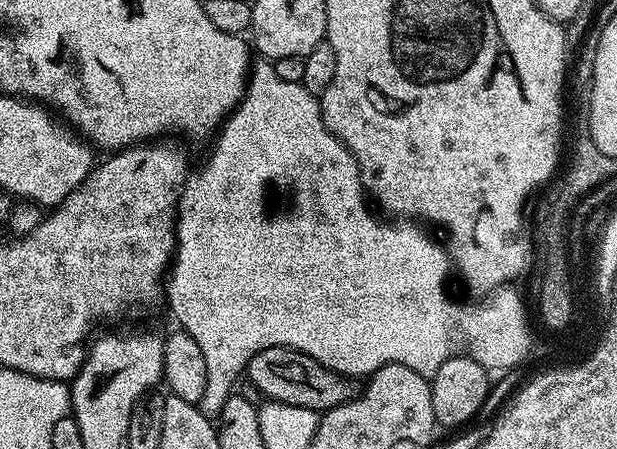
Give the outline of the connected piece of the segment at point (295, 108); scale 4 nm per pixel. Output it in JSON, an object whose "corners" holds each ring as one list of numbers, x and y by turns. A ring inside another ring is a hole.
{"corners":[[260,59,251,66,250,69,250,80,248,82,248,90,244,93,244,98,240,100,240,104,233,109,232,114,225,120,224,124,220,126,218,132,215,134,214,142,216,141,216,146,212,149,212,154,208,157,208,162,201,167,200,170,193,172,191,176,187,178,186,184,180,194,180,203,178,206,178,216,176,219,176,248,174,250,174,260,170,265,170,276,166,281,166,301,168,297,168,305,172,308,172,313,176,316,175,324,179,328,186,330,190,335,194,335,194,340,198,342,198,347,202,347,202,356,206,359,206,392,202,394,202,399,200,400,199,406,200,410,206,414,210,419,215,418,220,412,220,408,226,403,228,397,233,396,234,389,232,389,232,384,236,380,241,380,242,374,248,368,248,361,252,358,259,349,265,349,266,347,274,347,275,345,281,345,282,347,290,347,291,349,297,349,302,351,306,355,310,355,314,359,318,359,318,363,322,363,322,367,330,367,330,371,335,373,340,373,343,377,351,377,353,379,367,379,372,376,376,370,381,369,383,365,405,365,410,367,414,371,418,371,418,375,432,378,433,375,438,371,438,367,447,359,447,357,454,357,463,354,465,351,467,356,473,357,479,365,483,365,485,369,489,371,495,371,495,369,500,369,499,371,507,371,509,369,515,369,517,367,523,366,525,362,529,360,528,356,525,354,525,350,528,349,528,333,525,332,526,323,530,319,530,313,524,310,526,306,526,301,521,295,521,292,514,287,505,287,503,289,496,290,495,293,485,296,484,301,481,305,464,305,460,306,458,302,452,301,452,297,448,294,448,269,450,273,450,258,448,256,448,250,443,244,440,245,427,233,429,230,427,228,421,227,416,223,393,223,391,220,379,221,374,214,368,210,368,205,370,206,369,198,366,196,366,190,362,179,360,178,360,169,356,166,356,160,352,158,352,153,350,150,337,139,334,134,329,131,326,127,326,123,322,119,320,114,320,102,318,100,317,94,306,91,306,87,300,83,286,83,286,79,278,79,276,74,276,67,273,62,267,59],[281,185,281,188,285,188,286,191,290,193,290,200,282,202,282,207,278,211,271,211,270,213,265,210,266,206,266,190,269,186]]}

